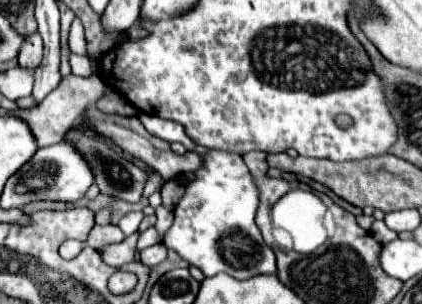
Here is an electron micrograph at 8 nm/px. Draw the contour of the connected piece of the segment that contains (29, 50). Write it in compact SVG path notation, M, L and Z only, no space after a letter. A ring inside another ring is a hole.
M37 32L31 34L23 42L17 60L19 60L19 66L23 66L23 68L37 68L41 64L41 60L43 60L43 40Z

